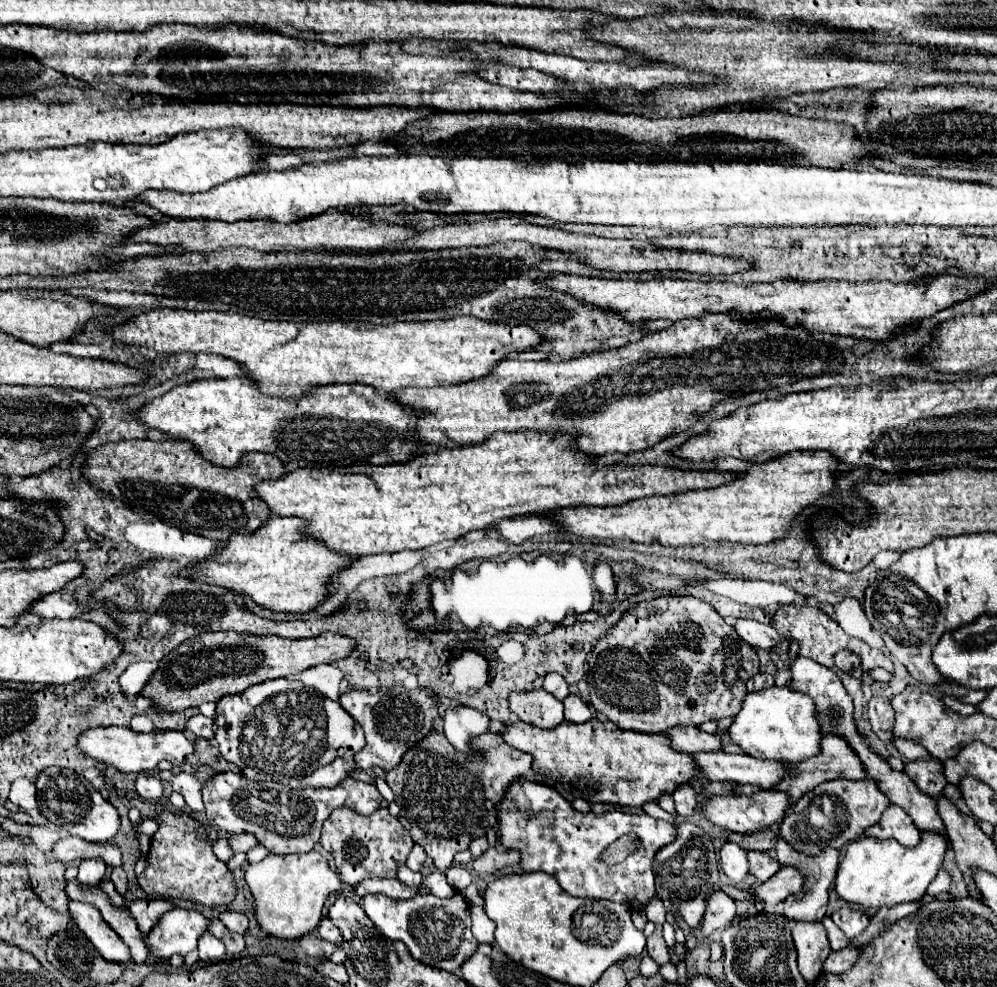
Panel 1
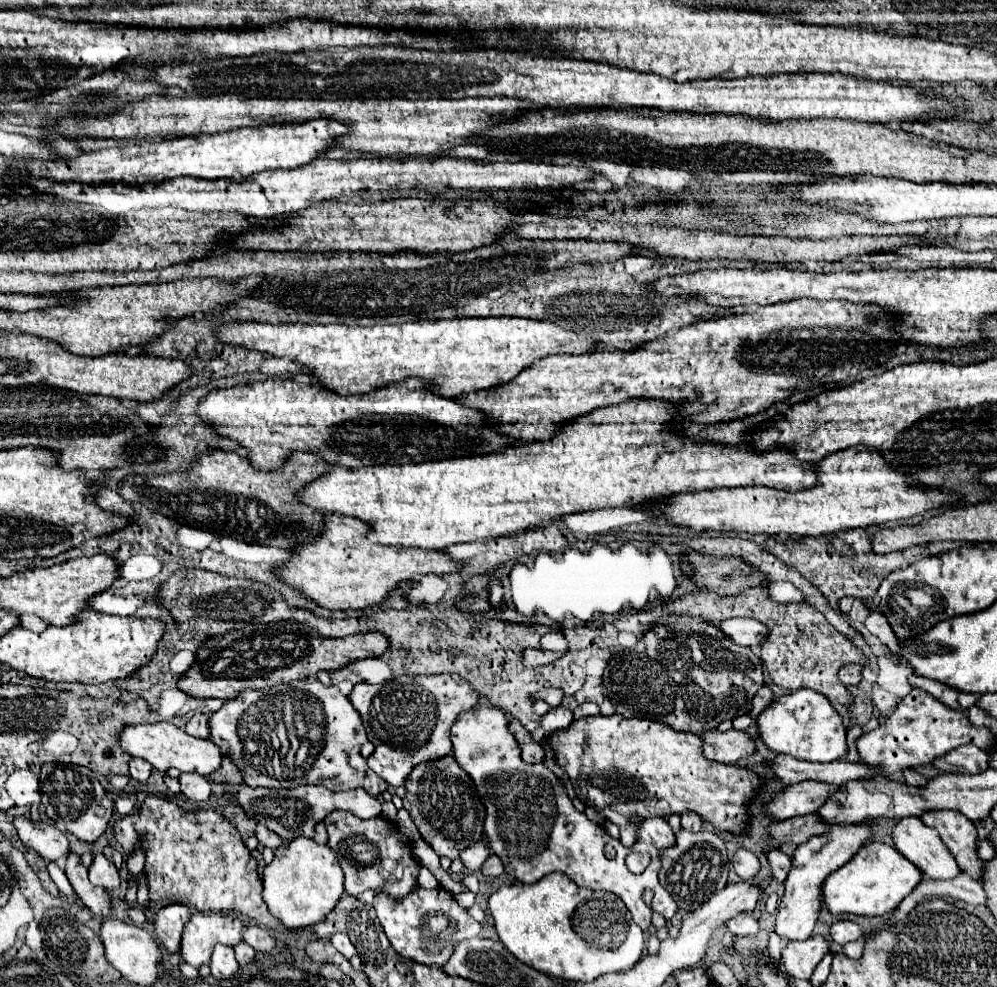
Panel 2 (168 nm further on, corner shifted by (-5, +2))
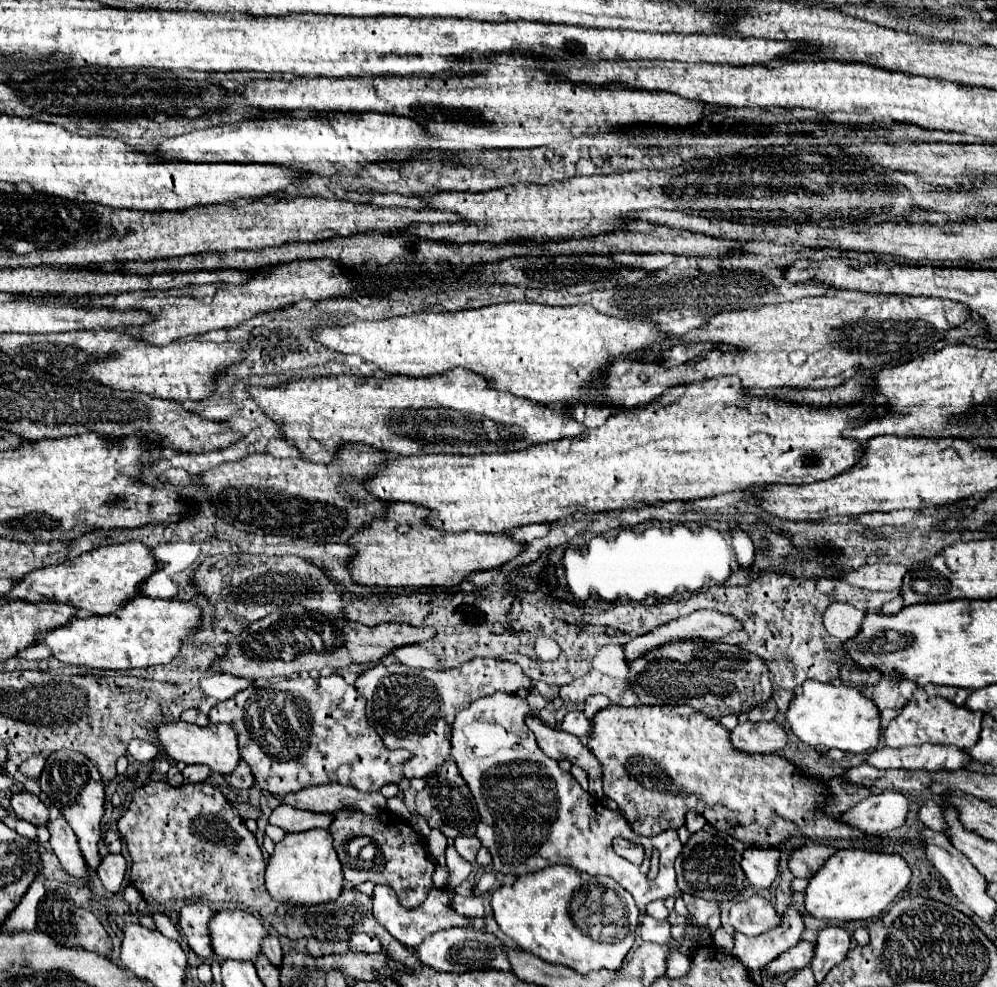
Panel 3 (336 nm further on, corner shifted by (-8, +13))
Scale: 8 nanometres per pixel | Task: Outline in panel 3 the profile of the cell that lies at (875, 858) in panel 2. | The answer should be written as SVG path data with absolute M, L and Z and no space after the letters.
M840 849L814 873L806 887L806 911L838 923L880 915L910 883L912 871L904 857L876 849Z

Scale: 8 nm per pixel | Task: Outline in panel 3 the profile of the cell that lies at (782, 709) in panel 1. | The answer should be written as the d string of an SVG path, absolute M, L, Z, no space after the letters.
M808 679L802 685L804 691L798 691L786 711L788 725L792 733L806 745L824 745L828 749L840 749L846 753L868 753L874 751L880 739L880 717L874 701L864 697L858 689L844 685L820 683Z

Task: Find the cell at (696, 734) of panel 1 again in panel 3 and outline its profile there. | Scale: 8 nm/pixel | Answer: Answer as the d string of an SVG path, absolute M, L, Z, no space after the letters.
M746 721L730 731L730 741L736 749L746 753L774 753L784 749L786 731L774 721Z

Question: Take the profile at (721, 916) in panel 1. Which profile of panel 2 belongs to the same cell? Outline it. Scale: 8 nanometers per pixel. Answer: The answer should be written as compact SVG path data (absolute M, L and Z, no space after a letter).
M737 914L733 920L727 922L727 928L735 934L735 936L753 936L759 932L759 922L753 918L753 914Z

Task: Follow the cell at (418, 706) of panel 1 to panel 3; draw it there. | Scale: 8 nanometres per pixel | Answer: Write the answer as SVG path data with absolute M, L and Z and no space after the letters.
M470 659L464 665L456 669L440 669L440 671L430 671L430 669L410 669L404 665L374 665L366 673L362 673L354 687L358 693L366 699L366 717L368 723L376 729L376 733L382 737L386 749L406 749L412 753L412 759L404 761L404 777L426 777L434 773L448 757L450 757L450 725L454 717L468 707L472 701L492 695L496 691L502 693L518 693L520 689L528 691L532 687L532 681L522 673L522 669L514 663L506 661L496 661L496 659Z

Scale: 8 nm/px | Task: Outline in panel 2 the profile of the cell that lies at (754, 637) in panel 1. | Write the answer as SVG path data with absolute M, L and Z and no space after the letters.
M729 618L717 624L717 628L735 644L757 648L765 640L767 628L751 618Z

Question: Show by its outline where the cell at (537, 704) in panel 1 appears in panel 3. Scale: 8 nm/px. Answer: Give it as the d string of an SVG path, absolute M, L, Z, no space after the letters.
M570 711L564 715L560 729L566 733L572 733L572 735L578 735L582 741L586 741L590 735L592 723L586 719L586 715L582 711Z

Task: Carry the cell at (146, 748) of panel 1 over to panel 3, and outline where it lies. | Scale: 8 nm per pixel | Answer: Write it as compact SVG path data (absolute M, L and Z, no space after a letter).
M174 721L174 723L162 723L156 727L156 739L162 743L162 751L166 753L166 759L170 763L182 761L186 765L192 763L200 763L200 765L208 765L214 773L222 773L228 775L236 769L238 765L238 743L236 743L236 731L232 731L232 727L228 725L192 725L186 721Z

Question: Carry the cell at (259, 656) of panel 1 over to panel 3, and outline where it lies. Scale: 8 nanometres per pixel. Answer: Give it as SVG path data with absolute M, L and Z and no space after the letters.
M278 611L244 627L232 641L226 643L226 655L212 663L214 673L228 673L250 681L290 677L302 671L320 671L322 667L340 669L352 663L378 661L388 651L422 643L434 635L434 629L412 627L406 623L380 623L366 627L348 619L336 619L312 611Z

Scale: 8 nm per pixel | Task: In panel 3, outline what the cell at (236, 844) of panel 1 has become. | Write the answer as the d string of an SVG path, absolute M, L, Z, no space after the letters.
M278 805L270 815L270 825L284 829L286 833L308 831L322 827L326 829L332 823L332 815L312 815L312 811L296 811L288 805Z

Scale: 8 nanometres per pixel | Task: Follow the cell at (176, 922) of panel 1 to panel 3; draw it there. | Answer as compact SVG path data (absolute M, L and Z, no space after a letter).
M242 909L216 911L208 923L214 955L220 959L248 959L260 953L260 943L268 935L260 919Z

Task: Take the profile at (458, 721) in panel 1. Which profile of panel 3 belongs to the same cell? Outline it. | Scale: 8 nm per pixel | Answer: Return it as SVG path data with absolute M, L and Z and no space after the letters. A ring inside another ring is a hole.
M496 693L482 699L476 699L470 707L460 711L452 723L452 759L458 765L464 781L468 783L476 805L480 813L480 827L478 827L478 839L484 847L490 849L494 857L494 871L504 875L528 875L536 873L544 867L562 863L576 867L582 873L588 875L608 875L614 881L618 881L636 901L636 907L640 913L646 913L646 905L656 899L680 899L682 891L676 885L676 873L674 873L674 859L682 851L682 841L678 839L678 833L674 829L668 829L656 837L638 837L634 831L630 831L628 823L620 815L620 811L612 811L602 805L594 795L584 791L578 781L564 769L560 769L558 761L546 757L532 735L532 731L526 727L524 717L530 713L528 703L518 695L508 693ZM624 837L630 841L638 841L644 845L646 855L642 865L634 865L628 859L622 859L612 851L612 839ZM652 849L660 851L660 873L656 881L648 881L646 873L650 869L650 857Z

